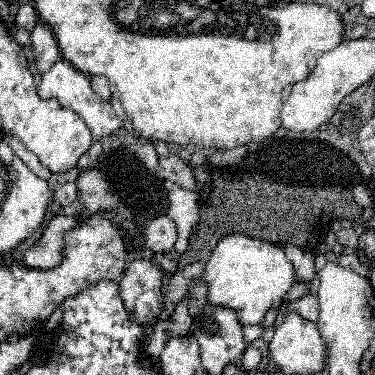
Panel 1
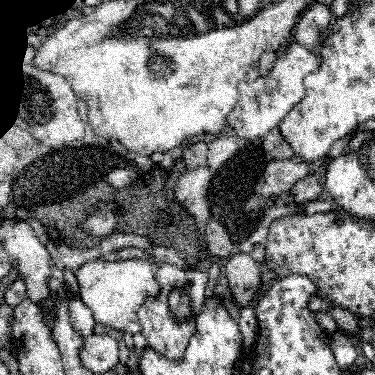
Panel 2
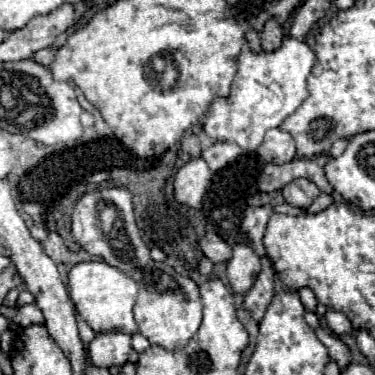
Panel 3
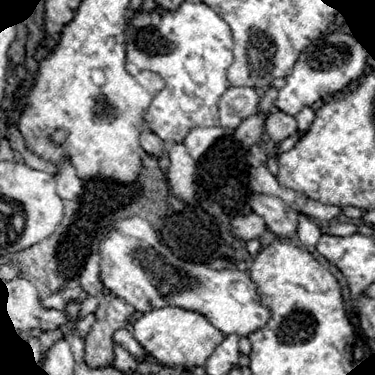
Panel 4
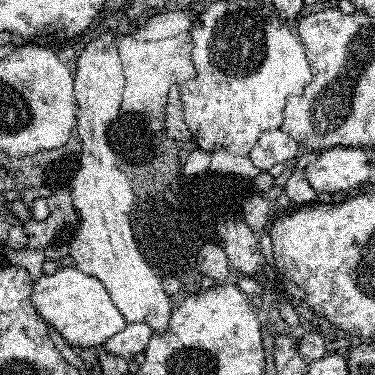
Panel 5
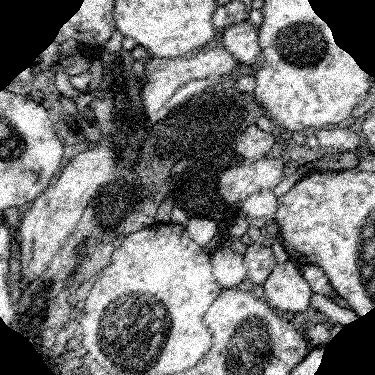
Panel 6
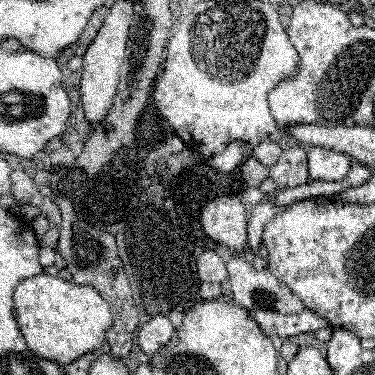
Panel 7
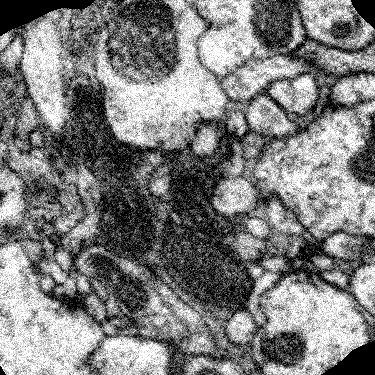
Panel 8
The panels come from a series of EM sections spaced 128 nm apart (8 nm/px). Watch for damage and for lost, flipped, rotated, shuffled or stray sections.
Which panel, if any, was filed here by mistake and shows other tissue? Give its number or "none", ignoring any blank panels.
none

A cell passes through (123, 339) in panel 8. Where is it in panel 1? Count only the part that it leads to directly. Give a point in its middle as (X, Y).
(251, 276)

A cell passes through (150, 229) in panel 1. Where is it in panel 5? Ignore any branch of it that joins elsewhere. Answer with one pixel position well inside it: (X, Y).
(213, 262)

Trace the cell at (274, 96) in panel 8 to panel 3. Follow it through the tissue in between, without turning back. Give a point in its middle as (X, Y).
(374, 170)

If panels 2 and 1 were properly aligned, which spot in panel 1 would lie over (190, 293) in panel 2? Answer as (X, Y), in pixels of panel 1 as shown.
(196, 293)

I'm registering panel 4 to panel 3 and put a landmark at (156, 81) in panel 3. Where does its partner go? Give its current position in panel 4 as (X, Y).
(100, 119)

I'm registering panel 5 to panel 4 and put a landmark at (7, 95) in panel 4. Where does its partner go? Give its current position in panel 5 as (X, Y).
(94, 8)

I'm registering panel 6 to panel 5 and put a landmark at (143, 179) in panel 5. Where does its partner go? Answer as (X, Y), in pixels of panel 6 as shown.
(146, 167)

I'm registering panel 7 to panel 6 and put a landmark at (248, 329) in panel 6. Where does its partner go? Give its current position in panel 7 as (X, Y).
(323, 113)

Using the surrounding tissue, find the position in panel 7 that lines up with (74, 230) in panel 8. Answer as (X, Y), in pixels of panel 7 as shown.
(68, 167)

